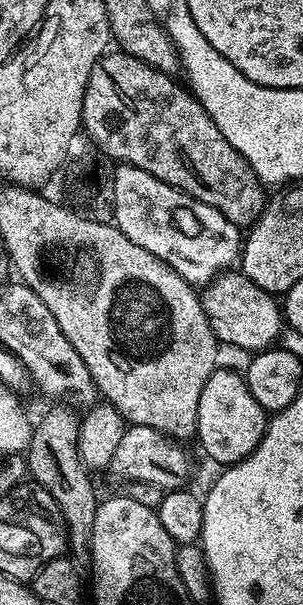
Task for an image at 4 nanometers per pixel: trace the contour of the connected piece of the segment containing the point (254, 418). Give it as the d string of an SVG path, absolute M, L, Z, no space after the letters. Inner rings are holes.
M216 368L201 388L201 404L197 404L197 428L195 434L203 450L220 467L226 468L249 456L263 439L269 421L268 411L253 400L247 381L242 373Z

